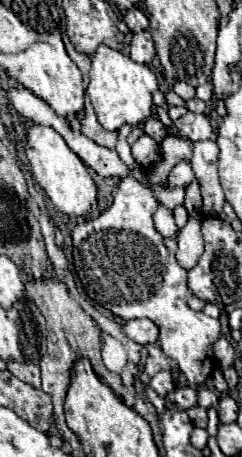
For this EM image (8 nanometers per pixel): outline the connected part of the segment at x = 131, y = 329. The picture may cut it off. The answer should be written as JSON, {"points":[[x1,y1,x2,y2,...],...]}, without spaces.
{"points":[[132,319,132,321,126,321,122,329,124,329,126,337,132,339,132,341,136,341,138,345,148,345,148,343,152,343,152,341,158,339,158,329,148,319]]}

